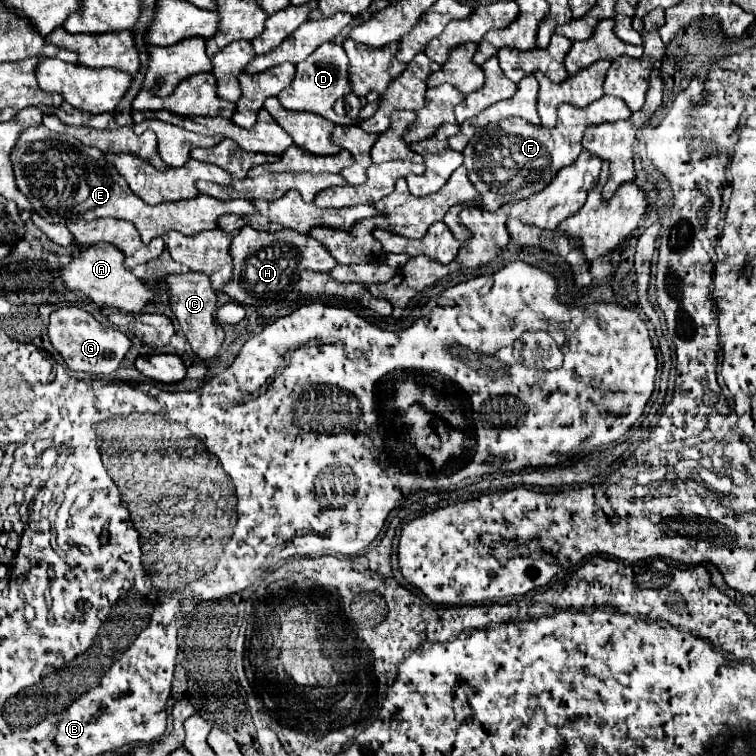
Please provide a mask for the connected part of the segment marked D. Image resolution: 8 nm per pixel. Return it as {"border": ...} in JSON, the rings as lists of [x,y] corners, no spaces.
{"border":[[[326,42],[322,46],[318,46],[318,50],[314,50],[310,54],[310,58],[302,60],[296,66],[296,78],[294,82],[282,90],[278,94],[278,100],[282,102],[284,108],[288,110],[298,110],[298,112],[314,112],[314,114],[322,114],[322,118],[332,120],[334,124],[342,124],[342,126],[352,126],[352,124],[360,124],[360,118],[350,118],[350,116],[338,116],[334,112],[334,104],[336,100],[344,98],[346,94],[350,94],[350,74],[348,74],[348,56],[344,52],[344,48],[340,44],[334,42]]]}

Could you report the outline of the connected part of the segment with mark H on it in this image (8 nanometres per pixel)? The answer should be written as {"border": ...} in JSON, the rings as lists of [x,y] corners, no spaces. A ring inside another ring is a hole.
{"border":[[[244,226],[240,234],[230,244],[230,254],[234,258],[234,278],[224,288],[224,292],[244,306],[264,306],[272,302],[284,300],[298,280],[298,272],[316,270],[330,272],[338,262],[328,254],[328,250],[312,240],[310,236],[296,234],[292,230],[282,230],[282,242],[276,244],[260,244],[262,234],[250,226]]]}

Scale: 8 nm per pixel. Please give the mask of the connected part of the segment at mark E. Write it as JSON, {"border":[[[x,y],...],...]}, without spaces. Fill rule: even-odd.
{"border":[[[44,126],[28,128],[18,138],[12,150],[12,164],[18,188],[30,200],[32,208],[46,222],[68,222],[68,218],[120,218],[128,220],[136,226],[142,236],[142,242],[150,242],[156,236],[164,236],[170,230],[178,230],[180,234],[194,236],[202,230],[216,230],[218,218],[224,214],[252,214],[254,204],[250,200],[216,200],[212,196],[198,196],[182,202],[166,202],[158,206],[150,206],[142,202],[138,196],[130,194],[126,186],[126,178],[118,176],[118,170],[108,166],[106,154],[98,148],[86,146],[78,142],[70,134],[50,132]],[[30,166],[30,168],[28,168]],[[68,182],[74,182],[68,186]]]}

